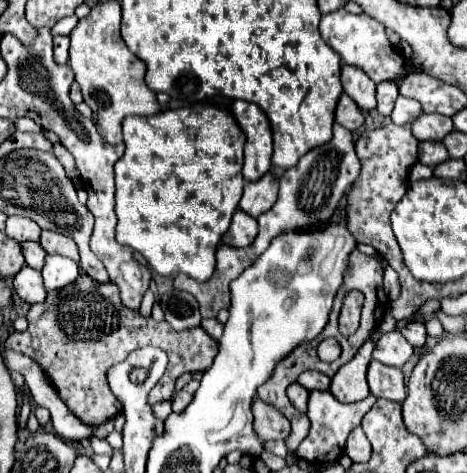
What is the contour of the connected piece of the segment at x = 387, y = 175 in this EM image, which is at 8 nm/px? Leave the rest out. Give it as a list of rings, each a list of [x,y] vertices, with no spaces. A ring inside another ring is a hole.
[[[388,124],[372,132],[362,132],[356,142],[356,154],[362,164],[362,172],[348,192],[348,230],[358,244],[374,246],[384,258],[392,258],[392,268],[400,268],[400,320],[410,318],[422,304],[422,288],[418,280],[412,278],[410,270],[404,266],[400,246],[396,244],[390,214],[408,190],[408,172],[410,166],[418,160],[418,140],[410,132],[410,124]],[[418,298],[418,300],[416,300]]]

